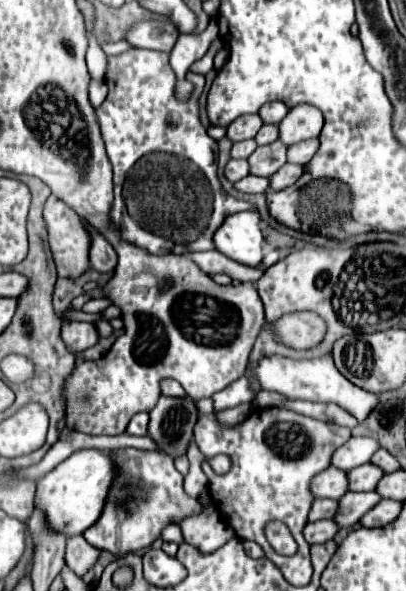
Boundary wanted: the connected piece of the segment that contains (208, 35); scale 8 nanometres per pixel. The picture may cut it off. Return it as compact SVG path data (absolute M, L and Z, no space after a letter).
M215 17L210 18L207 29L203 33L189 33L189 35L181 33L175 47L173 47L173 51L171 51L171 67L173 67L173 71L177 75L179 73L185 75L189 71L189 67L207 53L211 41L218 37L219 27Z

